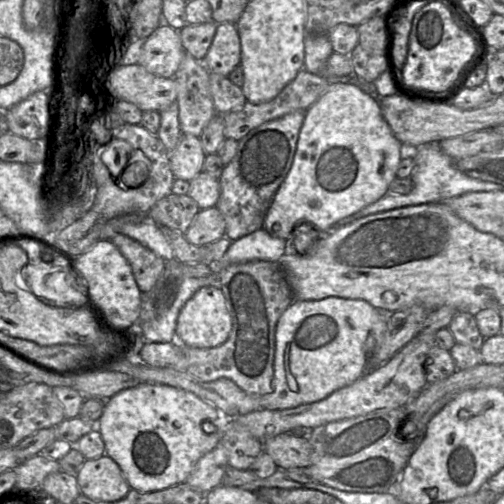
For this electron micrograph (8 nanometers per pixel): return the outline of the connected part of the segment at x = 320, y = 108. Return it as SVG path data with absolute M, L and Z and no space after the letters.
M350 81L330 82L328 90L306 111L293 164L273 197L262 229L284 240L299 224L331 231L345 218L389 193L404 151L405 146L384 119L376 96L368 94Z

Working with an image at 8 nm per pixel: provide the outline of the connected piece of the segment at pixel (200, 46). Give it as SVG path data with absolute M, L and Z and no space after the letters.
M210 21L202 24L186 25L179 31L183 48L198 61L203 61L215 36L217 24Z

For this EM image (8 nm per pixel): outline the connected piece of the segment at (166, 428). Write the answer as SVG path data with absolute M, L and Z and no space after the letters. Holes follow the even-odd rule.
M152 383L124 389L105 401L104 411L96 429L105 445L105 455L120 467L131 489L139 492L156 492L184 484L198 461L207 453L220 446L222 427L218 409L191 392ZM209 421L215 426L211 434L204 432L203 424Z

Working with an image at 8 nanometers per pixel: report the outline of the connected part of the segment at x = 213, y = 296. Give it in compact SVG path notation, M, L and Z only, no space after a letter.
M218 286L199 289L181 309L176 324L176 339L185 346L215 348L227 341L232 319L222 290Z

